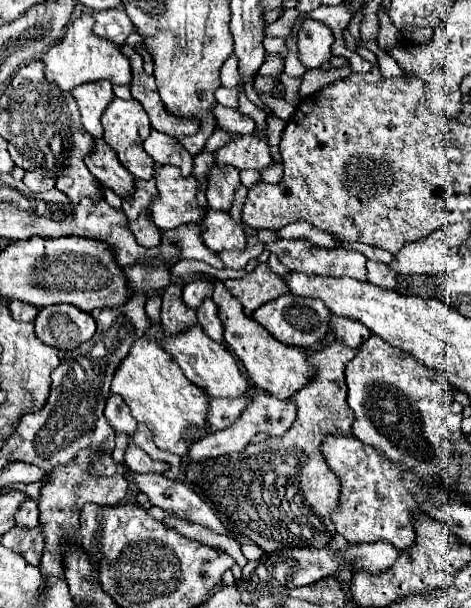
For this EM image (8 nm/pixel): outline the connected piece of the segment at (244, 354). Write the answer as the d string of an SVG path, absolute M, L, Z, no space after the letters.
M214 280L214 302L218 306L220 320L224 326L224 342L242 360L250 380L256 386L260 386L264 392L276 398L286 400L292 394L296 394L304 384L308 384L308 380L312 380L312 366L308 362L308 352L304 348L286 346L276 338L272 338L264 326L260 326L254 318L242 312L240 300L234 298L220 280Z

